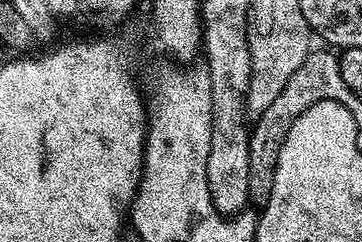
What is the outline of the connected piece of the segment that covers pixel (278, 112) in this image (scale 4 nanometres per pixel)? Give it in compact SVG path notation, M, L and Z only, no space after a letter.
M310 49L307 60L303 60L303 64L299 64L299 68L295 68L295 76L291 76L291 80L287 80L287 84L283 84L283 92L279 92L279 96L275 96L271 108L267 108L267 112L263 112L260 118L256 119L249 136L249 155L253 158L254 163L272 164L276 162L277 153L285 138L285 133L289 130L289 125L299 116L303 116L303 112L307 112L307 108L311 108L311 104L319 104L319 96L323 96L323 94L319 94L321 92L319 78L325 78L325 84L329 88L331 76L335 78L335 72L339 72L338 55L328 49L325 50Z

